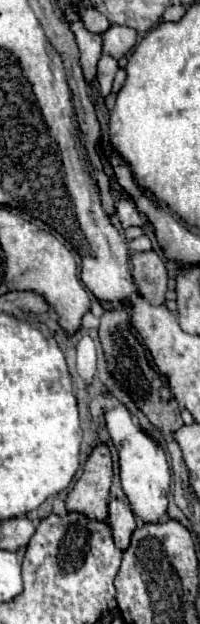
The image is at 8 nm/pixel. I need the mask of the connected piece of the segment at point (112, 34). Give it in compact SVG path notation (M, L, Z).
M110 26L102 38L104 38L104 54L118 60L136 46L138 34L126 26Z

